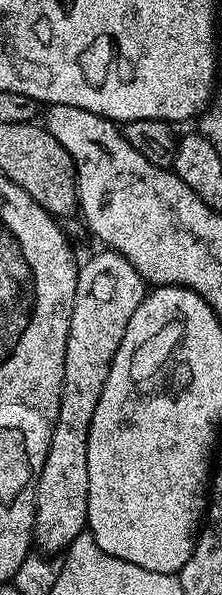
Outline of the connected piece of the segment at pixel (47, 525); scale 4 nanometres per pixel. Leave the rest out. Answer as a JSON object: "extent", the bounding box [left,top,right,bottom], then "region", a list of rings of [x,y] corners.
{"extent":[32,248,146,555],"region":[[[109,248],[100,252],[104,253],[94,254],[85,265],[83,262],[79,266],[78,291],[74,311],[70,315],[70,331],[66,339],[66,359],[64,360],[58,419],[54,423],[46,463],[42,467],[36,484],[36,522],[32,528],[32,536],[35,548],[45,555],[63,554],[68,544],[78,539],[80,533],[85,532],[88,523],[88,492],[90,491],[90,471],[86,467],[90,419],[94,419],[98,399],[102,399],[102,387],[106,387],[106,379],[110,375],[114,355],[118,355],[122,335],[126,335],[126,323],[130,323],[134,311],[138,311],[146,295],[146,283],[142,275],[138,275],[135,267],[121,253],[115,253]]]}

